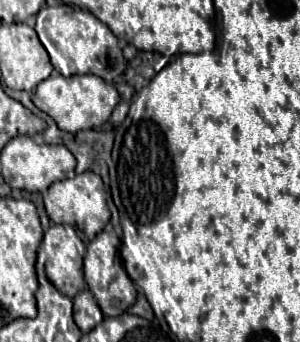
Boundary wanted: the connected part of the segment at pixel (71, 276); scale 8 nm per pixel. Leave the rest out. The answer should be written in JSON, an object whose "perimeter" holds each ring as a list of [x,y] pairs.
{"perimeter":[[[52,224],[44,233],[37,259],[44,260],[45,274],[52,285],[66,297],[84,289],[83,258],[86,245],[74,229]]]}

